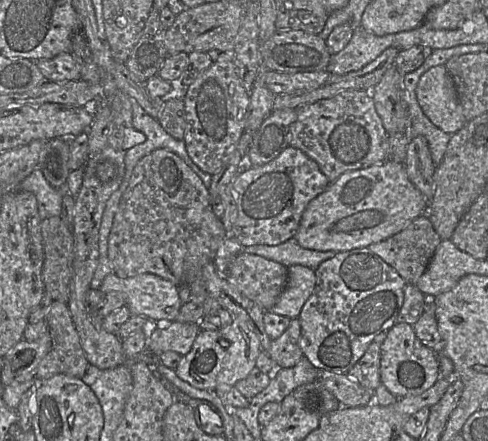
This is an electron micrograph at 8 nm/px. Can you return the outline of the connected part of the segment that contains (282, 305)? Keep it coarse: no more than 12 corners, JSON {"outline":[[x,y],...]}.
{"outline":[[288,267],[276,304],[265,312],[297,318],[312,295],[314,269]]}

